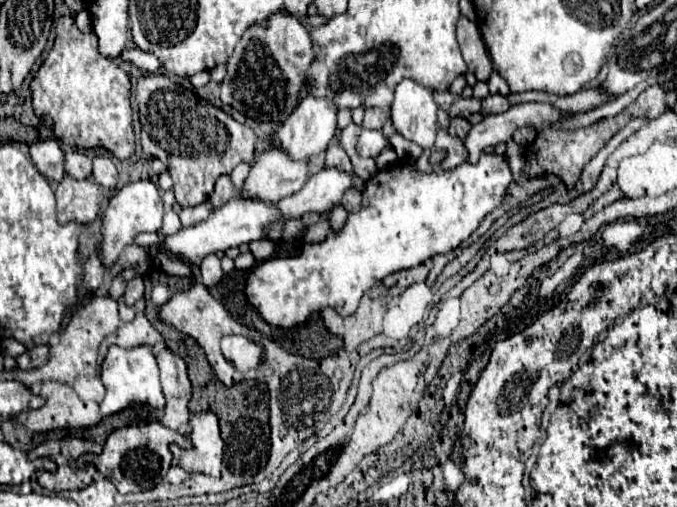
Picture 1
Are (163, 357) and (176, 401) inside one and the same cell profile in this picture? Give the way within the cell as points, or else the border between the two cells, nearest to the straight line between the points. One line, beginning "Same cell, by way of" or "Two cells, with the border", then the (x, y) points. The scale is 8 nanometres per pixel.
Same cell, by way of (174, 401)

